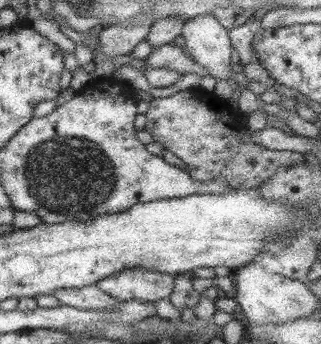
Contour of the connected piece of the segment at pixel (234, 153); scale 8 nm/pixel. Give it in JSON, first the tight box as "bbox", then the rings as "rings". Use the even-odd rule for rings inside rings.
{"bbox":[145,87,304,189],"rings":[[[193,87],[164,98],[153,98],[145,114],[145,130],[153,141],[162,143],[186,163],[194,181],[224,179],[230,188],[252,189],[262,185],[278,167],[304,163],[303,154],[290,150],[266,149],[250,140],[252,131],[242,124],[241,115],[213,92]]]}

